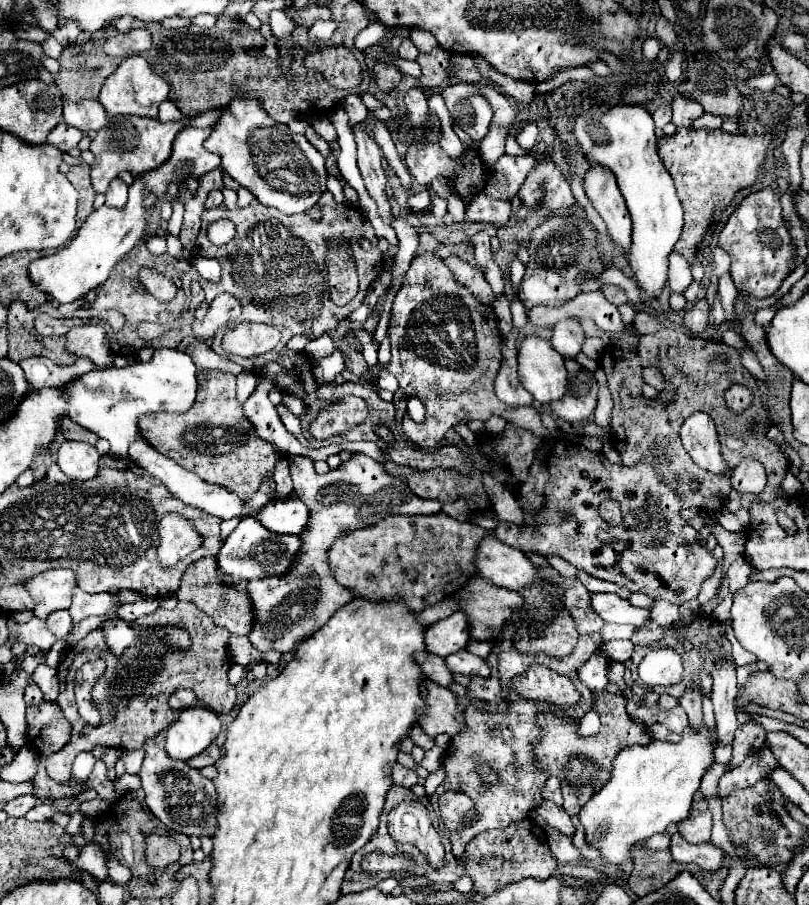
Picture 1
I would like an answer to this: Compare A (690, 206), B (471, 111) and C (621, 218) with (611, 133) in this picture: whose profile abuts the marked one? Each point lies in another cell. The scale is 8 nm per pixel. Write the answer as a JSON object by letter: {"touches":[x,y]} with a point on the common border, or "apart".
{"A":{"touches":[675,191]},"B":"apart","C":{"touches":[622,196]}}

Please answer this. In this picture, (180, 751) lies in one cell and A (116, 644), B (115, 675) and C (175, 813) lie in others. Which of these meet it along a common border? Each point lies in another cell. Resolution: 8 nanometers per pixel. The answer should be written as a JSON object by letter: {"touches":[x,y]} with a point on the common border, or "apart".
{"A":"apart","B":{"touches":[213,710]},"C":{"touches":[171,756]}}

